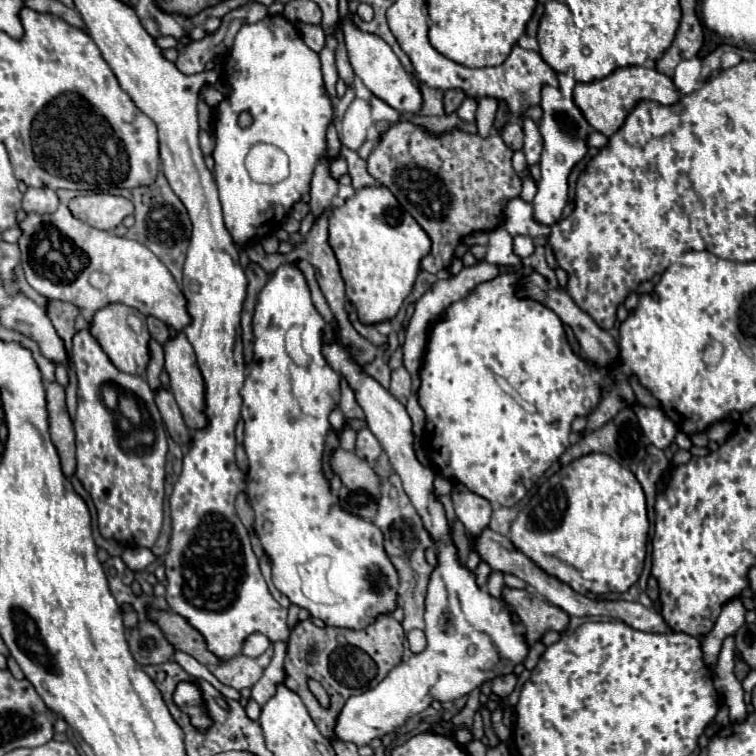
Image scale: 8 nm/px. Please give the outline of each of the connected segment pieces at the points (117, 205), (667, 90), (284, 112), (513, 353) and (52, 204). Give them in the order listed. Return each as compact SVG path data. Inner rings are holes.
M95 193L71 199L69 211L95 229L113 231L123 221L123 217L133 213L133 203L125 197Z
M623 67L623 69L613 71L605 79L599 79L593 83L577 83L573 89L575 105L581 109L589 125L595 131L603 133L605 137L611 137L623 125L625 117L631 113L635 103L641 99L651 99L661 105L673 105L679 101L679 93L667 75L655 69L645 69L645 67Z
M267 15L265 19L253 25L249 23L243 25L231 47L231 61L225 61L223 65L223 75L225 75L223 81L229 89L229 95L215 107L213 135L217 139L217 145L213 149L213 159L215 159L213 175L219 189L219 199L223 205L225 227L239 247L247 247L249 243L257 243L263 237L275 233L285 221L291 207L297 201L301 201L303 195L309 193L313 169L317 161L325 157L325 129L335 121L335 111L333 111L333 101L329 101L329 95L325 93L319 55L303 43L297 29L283 15L275 15L275 17ZM241 111L249 111L253 115L253 125L247 129L241 129L237 125L237 117ZM261 141L279 145L289 155L291 175L277 185L257 185L251 181L245 169L245 163L243 163L245 155L249 153L251 145Z
M501 273L497 279L493 279L489 283L481 283L469 297L453 303L445 311L445 315L429 331L427 353L425 353L423 367L421 367L421 389L419 389L419 403L427 415L427 433L429 435L443 435L443 447L439 451L429 447L429 455L433 459L433 465L439 467L441 475L463 483L473 493L489 499L493 505L503 505L503 507L513 507L515 503L519 503L525 497L525 493L533 487L533 483L569 447L569 433L571 433L573 419L581 417L581 415L589 415L597 407L597 403L601 399L601 381L615 379L615 373L617 373L617 371L607 373L603 369L597 369L589 361L575 355L567 343L563 323L559 321L559 317L551 309L547 309L545 305L541 305L537 301L515 297L515 289L517 289L519 279L521 279L521 275L517 275L517 273Z
M29 187L23 195L25 213L53 213L53 209L57 209L57 205L59 205L57 193L49 187L41 187L41 189Z

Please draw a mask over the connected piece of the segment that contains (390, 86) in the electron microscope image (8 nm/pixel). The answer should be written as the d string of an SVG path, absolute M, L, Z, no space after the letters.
M343 19L343 33L345 33L345 41L347 41L347 53L349 53L351 67L353 67L355 75L365 83L365 87L375 97L383 99L387 105L397 109L399 113L417 113L423 103L421 91L413 83L409 71L401 65L401 61L397 59L393 49L381 37L355 29L347 19Z

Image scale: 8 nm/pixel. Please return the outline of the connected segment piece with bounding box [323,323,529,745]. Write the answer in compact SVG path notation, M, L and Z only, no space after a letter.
M331 323L325 327L323 353L329 359L329 365L337 373L341 373L355 389L357 401L365 411L369 429L381 441L383 451L389 455L389 461L401 477L403 489L409 495L413 507L417 509L437 551L437 567L431 573L425 597L425 651L413 653L407 661L397 665L375 689L349 697L337 719L337 739L351 741L355 745L369 745L375 737L383 737L405 725L409 717L425 711L433 701L455 701L459 697L469 695L475 687L483 685L485 681L491 681L493 677L513 673L515 665L527 659L529 645L525 637L515 631L511 611L503 603L503 599L493 597L485 589L481 589L477 585L475 573L461 565L457 547L451 537L449 521L445 517L445 507L435 495L435 473L417 461L413 447L413 425L405 405L401 405L373 377L363 373L363 369L351 359L347 349L335 337L337 325Z

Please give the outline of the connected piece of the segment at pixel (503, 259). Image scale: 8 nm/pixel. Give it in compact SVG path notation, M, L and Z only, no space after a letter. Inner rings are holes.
M497 227L489 233L489 249L485 261L499 267L517 267L521 263L521 259L513 253L513 239L503 227Z

